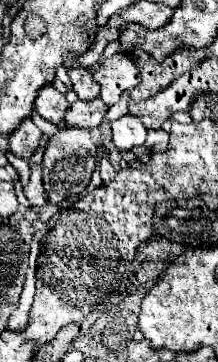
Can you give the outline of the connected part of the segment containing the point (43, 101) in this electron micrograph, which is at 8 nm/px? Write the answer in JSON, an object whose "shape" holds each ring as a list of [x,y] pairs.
{"shape":[[[44,87],[44,91],[40,91],[40,95],[36,97],[36,111],[50,123],[64,127],[64,115],[68,113],[68,103],[64,99],[62,93],[58,93],[54,87]]]}

